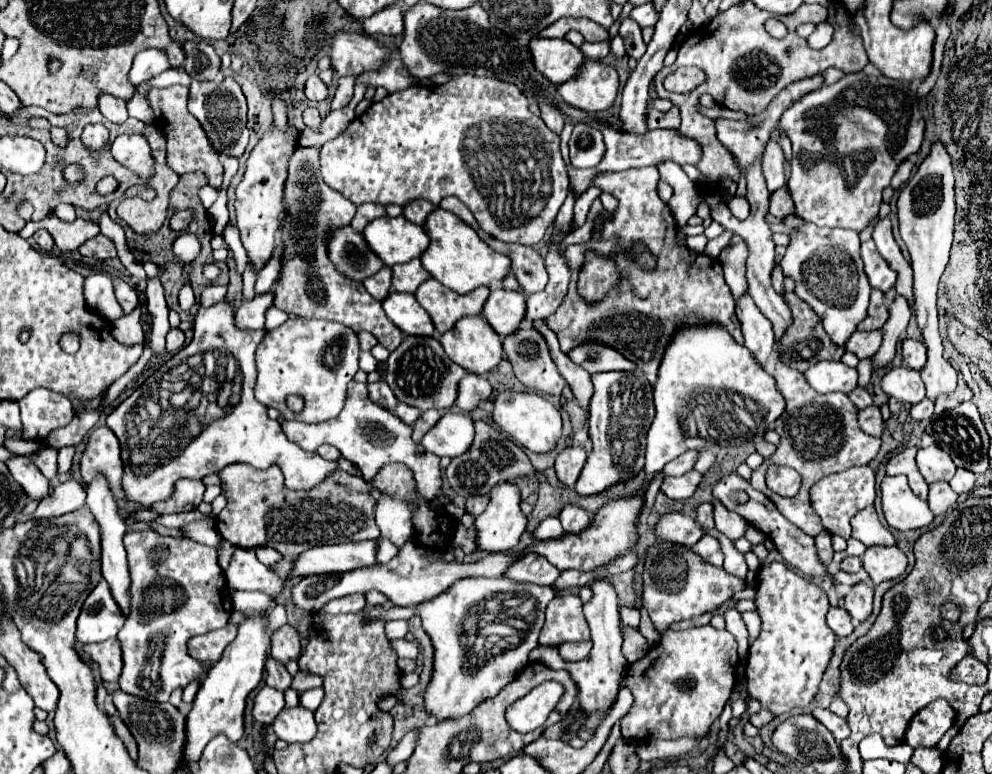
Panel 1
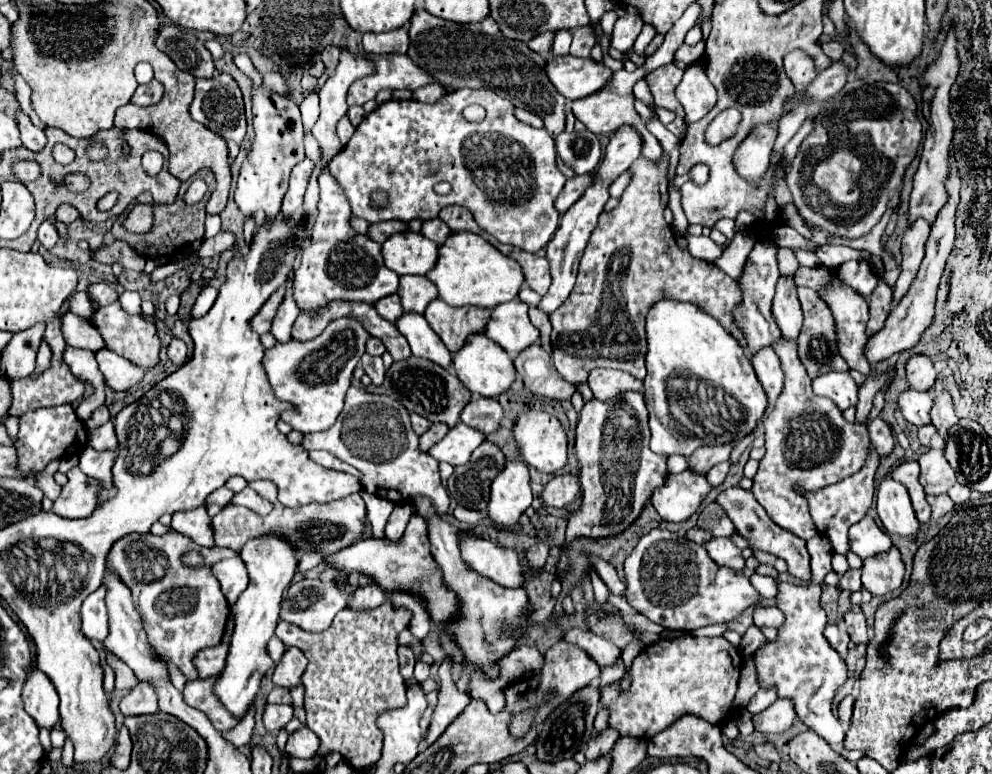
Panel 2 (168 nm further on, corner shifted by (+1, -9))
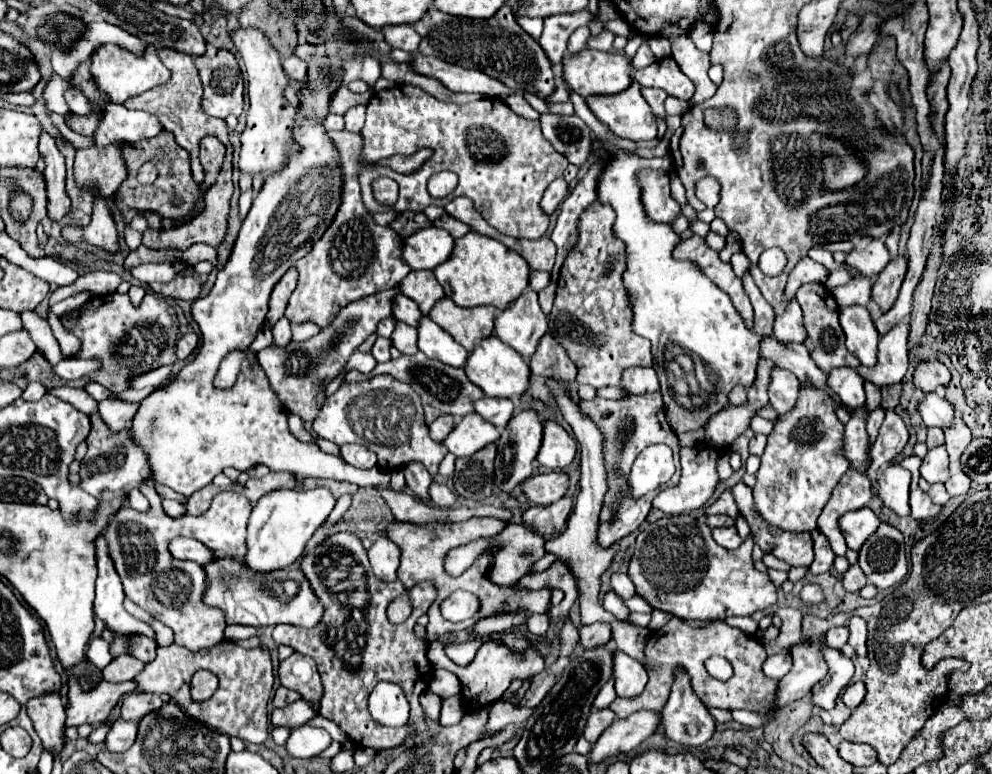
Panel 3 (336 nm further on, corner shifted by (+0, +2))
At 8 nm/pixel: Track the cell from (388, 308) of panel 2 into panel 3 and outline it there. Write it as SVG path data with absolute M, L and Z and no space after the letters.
M397 294L395 302L393 302L393 316L403 322L403 324L409 324L409 326L419 326L423 314L421 310L417 308L417 304L411 300L411 298L405 298L403 294Z

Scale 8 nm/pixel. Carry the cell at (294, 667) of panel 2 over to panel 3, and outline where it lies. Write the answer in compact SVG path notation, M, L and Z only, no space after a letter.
M291 654L287 660L281 662L279 666L279 680L285 688L295 690L305 702L319 704L323 696L323 686L319 680L317 666L313 658L301 656L301 654Z

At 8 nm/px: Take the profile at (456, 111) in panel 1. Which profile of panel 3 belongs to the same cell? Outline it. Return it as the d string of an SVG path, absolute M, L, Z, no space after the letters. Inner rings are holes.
M399 84L395 88L387 88L381 92L375 92L371 102L367 104L367 122L361 130L361 136L365 140L365 158L367 162L363 162L361 166L361 174L359 174L359 184L363 190L363 202L367 206L369 212L377 214L377 212L385 212L391 210L391 206L383 206L375 200L373 196L373 182L379 176L387 176L393 178L399 184L399 200L393 206L395 210L417 210L423 212L427 206L435 204L435 206L445 206L445 202L449 202L447 198L455 198L455 196L465 196L469 200L473 200L475 208L483 214L483 218L497 228L501 234L511 236L511 238L541 238L547 232L549 226L549 218L545 214L541 214L539 202L543 192L547 190L547 186L559 178L565 168L567 168L567 158L557 154L557 150L553 150L553 146L549 146L549 142L543 138L541 134L541 126L539 120L525 120L521 116L517 116L515 112L511 112L511 108L495 98L483 98L477 102L469 102L469 104L447 104L437 100L435 96L427 94L423 88L419 86L411 86L411 84ZM421 148L431 148L433 156L421 166L419 172L403 176L393 172L391 168L385 166L375 166L377 160L383 158L391 158L395 154L415 154ZM441 170L451 170L459 176L459 184L455 188L453 194L449 194L447 198L431 198L427 192L427 180L431 174L441 172Z

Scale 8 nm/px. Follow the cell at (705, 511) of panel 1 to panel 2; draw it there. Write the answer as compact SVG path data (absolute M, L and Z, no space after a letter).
M710 503L702 509L702 513L698 515L698 527L710 531L714 537L730 537L736 529L724 509L718 505L718 503Z

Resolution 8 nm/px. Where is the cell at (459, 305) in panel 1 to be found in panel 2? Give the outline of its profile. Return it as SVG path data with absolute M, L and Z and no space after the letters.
M434 299L426 311L424 311L426 321L430 327L436 331L436 335L442 339L442 343L456 353L466 337L470 333L480 333L484 325L488 323L490 311L488 309L476 309L472 305L466 305L464 309L456 309L446 305L440 299Z

